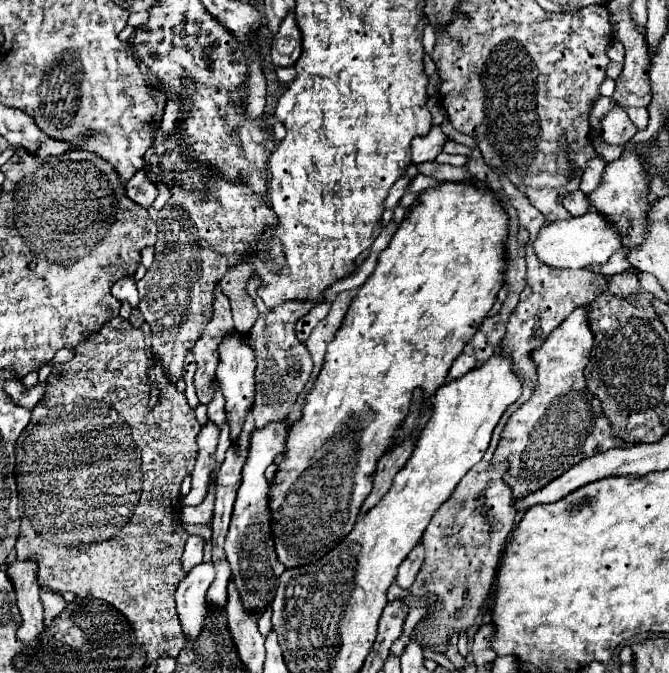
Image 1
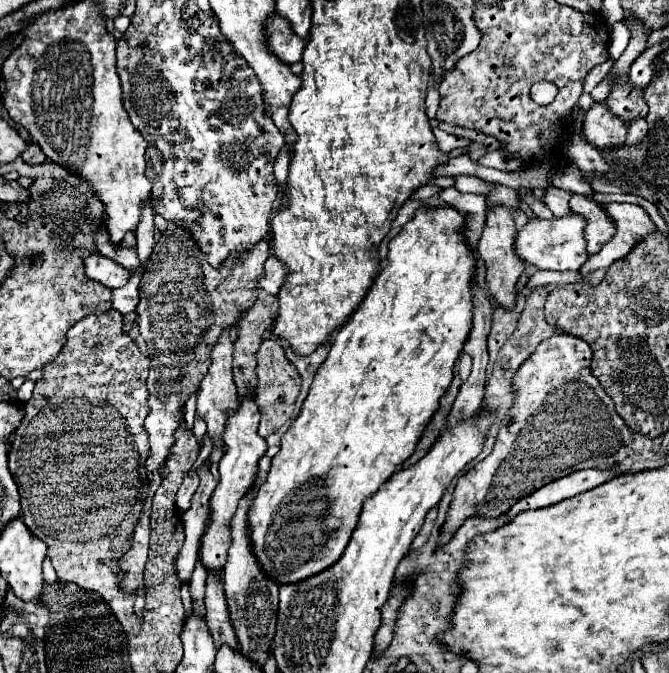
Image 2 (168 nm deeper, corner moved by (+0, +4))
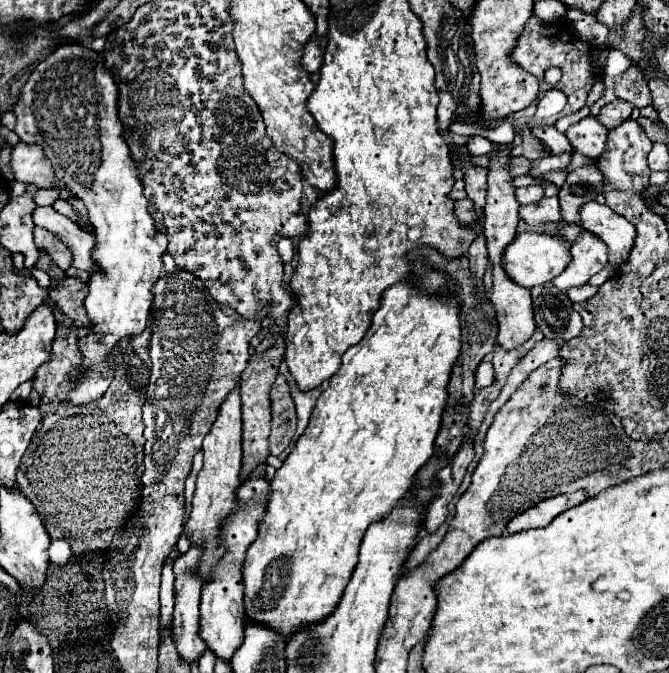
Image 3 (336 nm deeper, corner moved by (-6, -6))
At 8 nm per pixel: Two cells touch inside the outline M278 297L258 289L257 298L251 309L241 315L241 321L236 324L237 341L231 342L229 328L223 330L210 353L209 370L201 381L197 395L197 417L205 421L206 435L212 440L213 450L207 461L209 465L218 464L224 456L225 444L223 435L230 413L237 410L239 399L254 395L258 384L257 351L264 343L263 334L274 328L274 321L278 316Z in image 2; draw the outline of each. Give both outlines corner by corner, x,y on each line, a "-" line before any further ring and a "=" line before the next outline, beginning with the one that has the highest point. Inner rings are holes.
258,289
257,298
251,309
241,315
241,321
236,324
238,331
237,341
233,343
233,369
234,383
238,390
239,399
244,399
244,396
254,395
258,384
257,377
257,351
264,343
263,334
274,328
274,321
278,316
278,297
=
229,328
223,330
221,336
218,337
217,344
215,344
210,353
209,370
206,372
205,378
201,381
200,388
197,395
197,417
205,421
207,426
206,435
212,440
213,450
209,454
207,461
209,465
218,464
222,456
224,456
225,444
223,435
227,420
230,413
237,410
238,407
238,390
234,383
233,369
233,342
231,342

